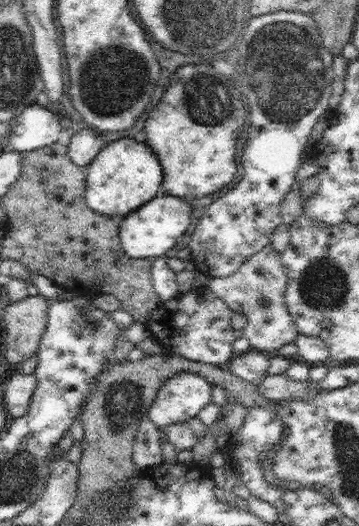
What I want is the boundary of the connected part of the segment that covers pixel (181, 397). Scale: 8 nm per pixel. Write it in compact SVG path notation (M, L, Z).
M188 371L175 374L160 386L157 396L150 406L148 416L158 431L163 433L168 426L182 424L182 422L187 422L190 418L198 415L203 407L212 402L212 388L213 385L208 380Z

